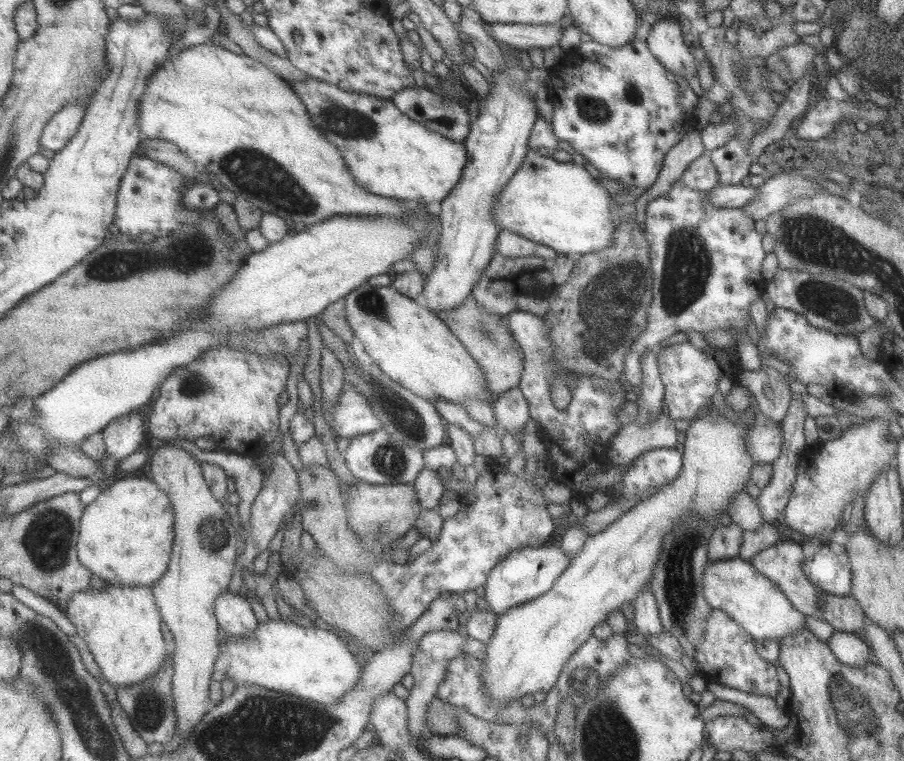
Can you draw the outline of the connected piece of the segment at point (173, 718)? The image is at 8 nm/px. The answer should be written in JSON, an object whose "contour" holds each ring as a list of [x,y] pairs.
{"contour":[[[171,652],[168,661],[150,678],[142,683],[116,689],[117,701],[131,717],[133,726],[150,744],[165,744],[173,740],[178,733],[179,717],[174,700],[174,655]]]}

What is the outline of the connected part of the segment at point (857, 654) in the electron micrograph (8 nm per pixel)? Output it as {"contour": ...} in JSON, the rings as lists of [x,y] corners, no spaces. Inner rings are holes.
{"contour":[[[834,630],[826,643],[841,664],[861,668],[864,664],[870,662],[870,648],[858,634]]]}

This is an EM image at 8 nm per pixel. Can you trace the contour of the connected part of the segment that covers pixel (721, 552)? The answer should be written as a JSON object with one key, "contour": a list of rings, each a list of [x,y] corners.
{"contour":[[[734,522],[715,528],[707,544],[706,563],[737,557],[742,532]]]}

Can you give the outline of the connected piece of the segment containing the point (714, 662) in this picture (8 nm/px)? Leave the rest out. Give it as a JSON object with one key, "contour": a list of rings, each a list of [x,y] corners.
{"contour":[[[711,609],[707,615],[703,640],[694,647],[694,660],[703,678],[746,693],[775,697],[779,688],[773,662],[760,658],[753,639],[722,610]]]}

